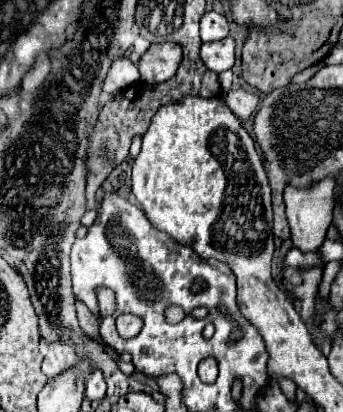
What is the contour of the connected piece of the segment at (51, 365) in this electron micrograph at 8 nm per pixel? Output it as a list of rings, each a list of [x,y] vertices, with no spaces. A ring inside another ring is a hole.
[[[50,344],[48,352],[44,356],[44,362],[42,362],[42,372],[48,378],[54,378],[60,372],[64,372],[66,368],[74,366],[76,362],[78,362],[78,356],[76,356],[72,346],[68,346],[68,344]]]

